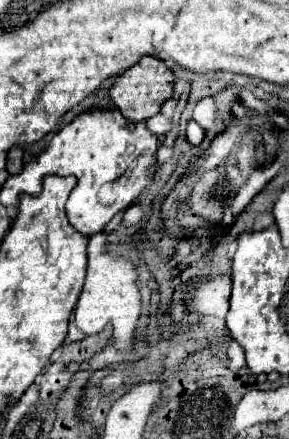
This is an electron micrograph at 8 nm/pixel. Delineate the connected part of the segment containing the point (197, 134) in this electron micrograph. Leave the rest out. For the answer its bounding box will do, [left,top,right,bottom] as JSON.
[186,119,204,145]

